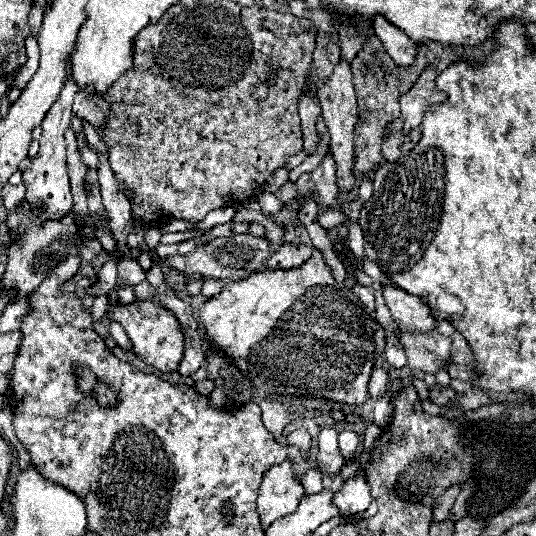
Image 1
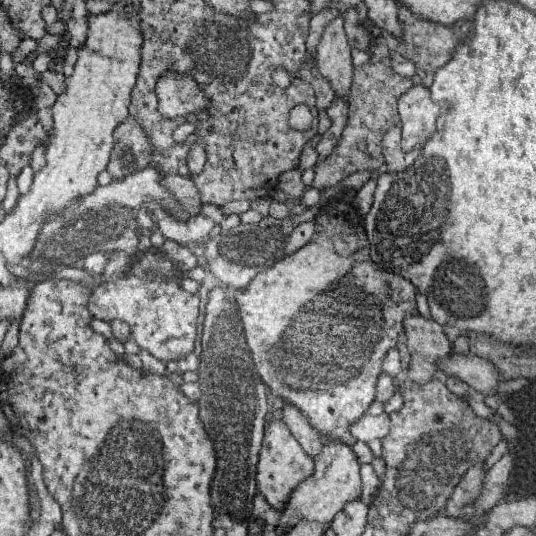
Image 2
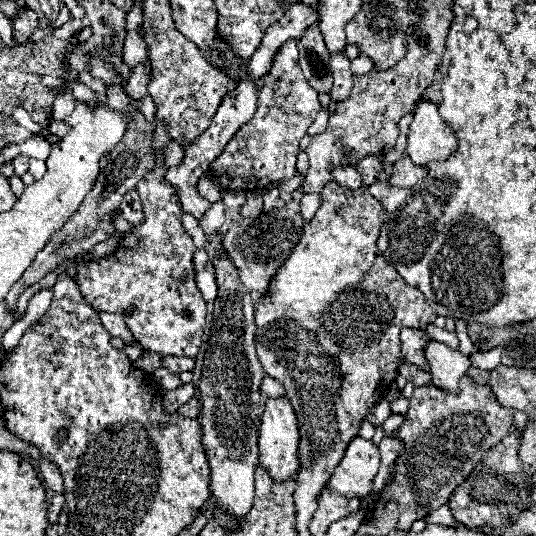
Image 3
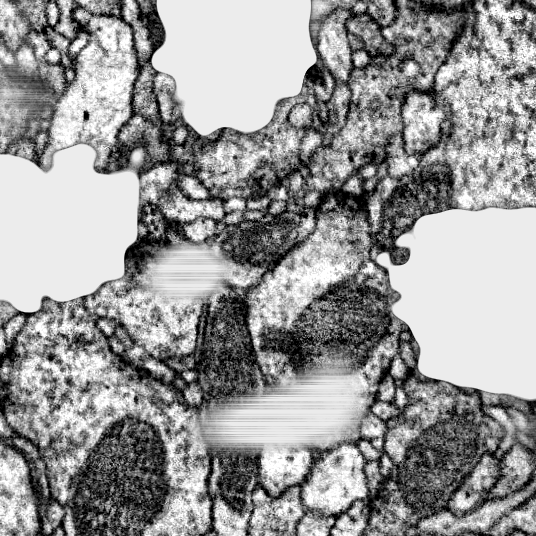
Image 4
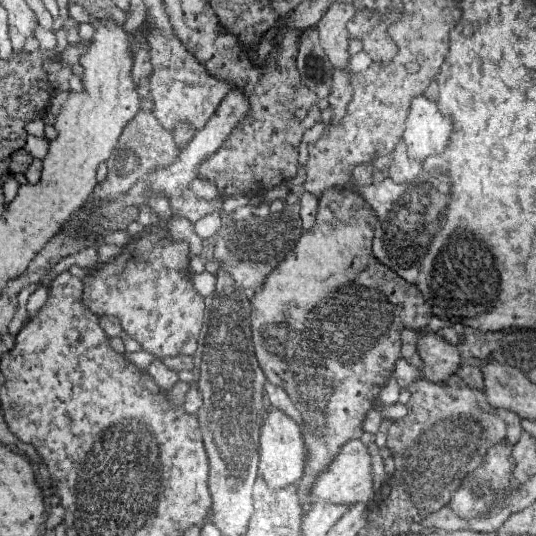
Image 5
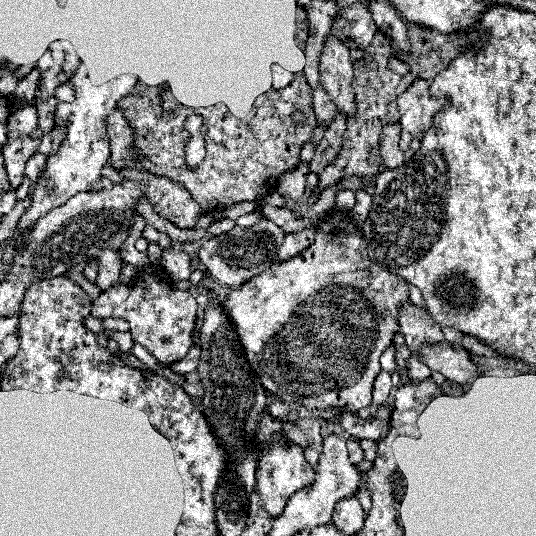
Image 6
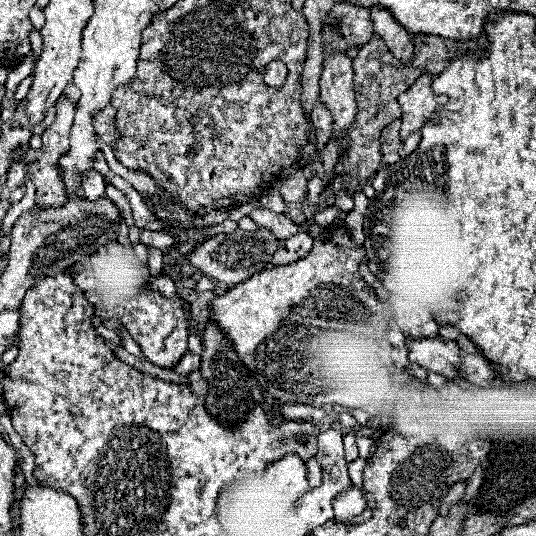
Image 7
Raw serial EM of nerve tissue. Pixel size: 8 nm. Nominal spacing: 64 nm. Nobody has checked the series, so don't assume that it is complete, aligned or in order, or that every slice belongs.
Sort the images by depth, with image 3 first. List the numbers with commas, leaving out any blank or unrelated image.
3, 5, 4, 2, 6, 7, 1

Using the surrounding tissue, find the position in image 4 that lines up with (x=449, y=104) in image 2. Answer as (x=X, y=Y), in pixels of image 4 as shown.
(x=449, y=104)

